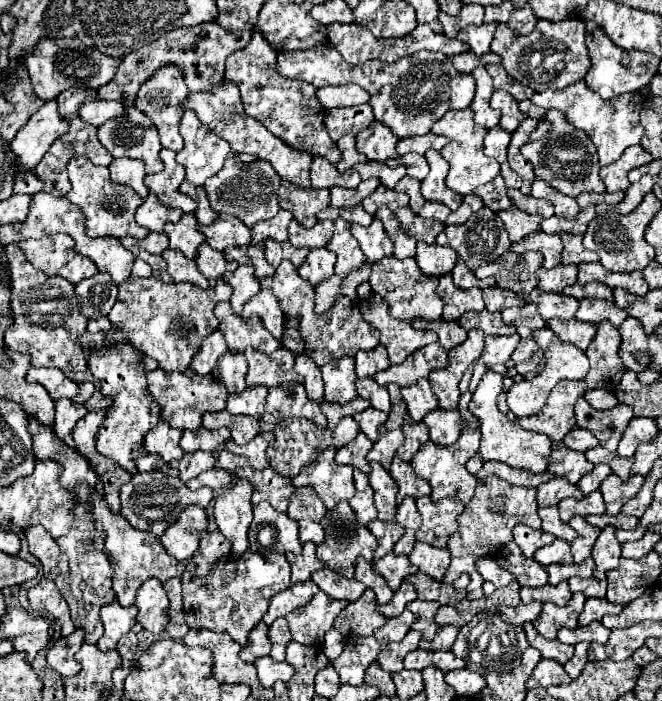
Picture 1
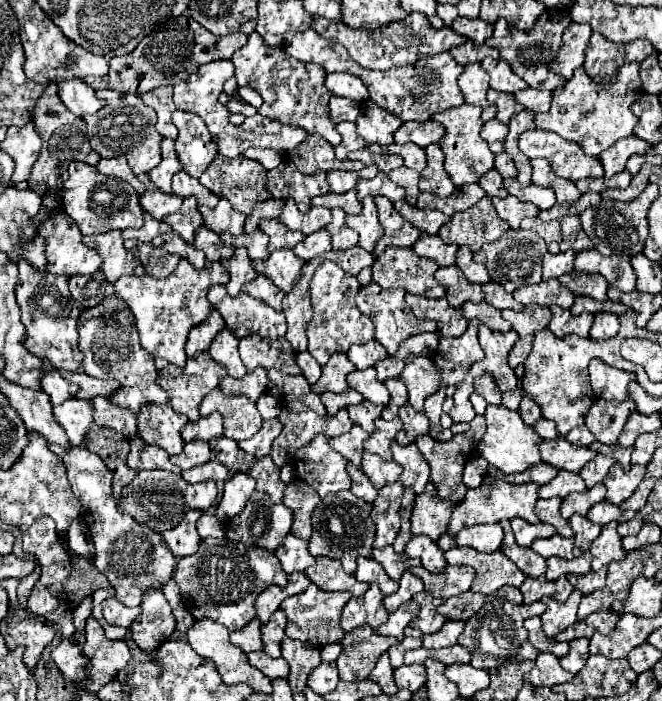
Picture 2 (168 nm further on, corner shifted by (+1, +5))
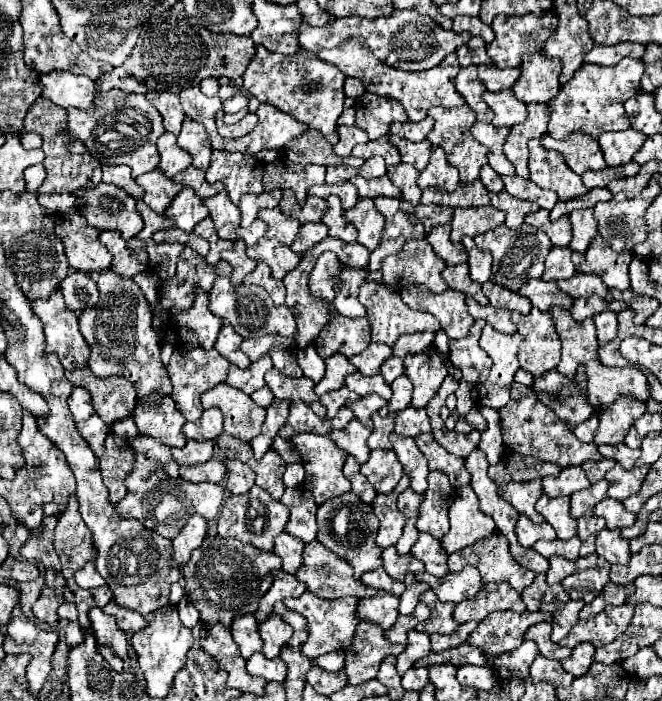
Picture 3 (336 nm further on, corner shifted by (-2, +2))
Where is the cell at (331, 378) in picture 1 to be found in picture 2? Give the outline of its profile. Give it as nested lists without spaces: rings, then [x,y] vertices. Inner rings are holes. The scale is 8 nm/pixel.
[[[334,353],[330,357],[330,361],[322,367],[322,377],[318,379],[318,383],[312,385],[312,391],[318,395],[324,391],[334,391],[334,393],[346,391],[348,389],[346,375],[354,369],[356,367],[350,363],[346,353]]]

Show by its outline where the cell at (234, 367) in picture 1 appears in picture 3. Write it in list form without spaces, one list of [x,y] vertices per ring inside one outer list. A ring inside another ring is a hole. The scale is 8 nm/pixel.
[[[225,322],[223,328],[221,328],[221,332],[219,332],[219,338],[217,338],[217,342],[215,342],[215,350],[217,350],[223,358],[227,358],[231,364],[235,364],[235,366],[239,366],[241,370],[245,370],[247,366],[251,366],[251,362],[249,362],[249,358],[239,350],[241,342],[243,342],[243,338],[235,334],[235,330],[233,330],[233,326],[229,326],[229,322]]]

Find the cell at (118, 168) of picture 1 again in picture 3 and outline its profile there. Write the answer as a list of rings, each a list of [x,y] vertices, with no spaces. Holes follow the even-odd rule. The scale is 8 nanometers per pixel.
[[[103,166],[103,182],[109,182],[109,184],[123,188],[135,200],[143,198],[143,190],[135,182],[135,178],[131,176],[129,166]]]

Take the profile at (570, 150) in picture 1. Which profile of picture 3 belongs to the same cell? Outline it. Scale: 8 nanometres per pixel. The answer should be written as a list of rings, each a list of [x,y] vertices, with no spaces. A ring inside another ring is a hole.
[[[545,134],[541,138],[541,146],[545,150],[559,152],[565,158],[567,166],[579,176],[583,176],[587,170],[597,172],[607,168],[599,142],[585,134],[571,134],[567,140],[555,140],[549,134]]]

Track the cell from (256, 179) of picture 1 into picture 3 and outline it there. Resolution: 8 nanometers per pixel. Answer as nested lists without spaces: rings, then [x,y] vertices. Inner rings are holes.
[[[213,150],[211,166],[207,170],[207,182],[223,182],[231,202],[239,204],[243,194],[263,192],[263,164],[251,154],[229,154]]]

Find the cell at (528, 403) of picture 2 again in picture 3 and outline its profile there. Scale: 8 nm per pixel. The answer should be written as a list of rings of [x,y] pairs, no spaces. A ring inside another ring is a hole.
[[[513,382],[511,400],[501,410],[501,432],[503,442],[511,446],[521,456],[535,456],[543,462],[553,462],[561,468],[565,466],[581,466],[587,460],[601,460],[603,456],[597,450],[597,444],[583,444],[575,438],[569,426],[565,426],[551,408],[541,404],[535,392],[523,384]]]

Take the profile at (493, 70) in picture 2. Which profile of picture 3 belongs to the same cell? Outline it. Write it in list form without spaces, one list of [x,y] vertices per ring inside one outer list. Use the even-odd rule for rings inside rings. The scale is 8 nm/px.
[[[479,66],[479,78],[483,80],[485,88],[489,92],[501,92],[511,90],[513,82],[521,76],[519,68],[497,68],[497,66]]]

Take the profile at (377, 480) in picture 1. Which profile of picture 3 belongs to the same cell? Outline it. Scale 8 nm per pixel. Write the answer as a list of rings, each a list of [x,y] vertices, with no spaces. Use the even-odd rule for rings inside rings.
[[[371,450],[369,460],[361,466],[361,474],[379,494],[387,494],[403,476],[403,466],[399,464],[393,450]]]

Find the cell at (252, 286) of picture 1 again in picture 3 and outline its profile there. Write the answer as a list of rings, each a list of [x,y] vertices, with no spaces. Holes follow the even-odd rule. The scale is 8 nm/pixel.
[[[241,240],[235,242],[235,248],[233,248],[233,250],[221,252],[221,258],[223,258],[225,262],[229,262],[231,268],[233,268],[233,274],[231,274],[233,286],[239,286],[239,284],[243,282],[243,278],[245,278],[249,272],[253,272],[255,266],[257,266],[257,262],[251,260],[251,258],[245,254],[245,242],[241,242]]]

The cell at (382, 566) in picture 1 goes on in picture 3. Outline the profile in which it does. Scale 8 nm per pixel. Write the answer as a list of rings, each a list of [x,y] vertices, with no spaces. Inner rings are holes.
[[[389,546],[383,550],[383,568],[389,572],[391,578],[403,580],[405,574],[409,572],[409,560],[407,556],[399,556],[395,546]]]

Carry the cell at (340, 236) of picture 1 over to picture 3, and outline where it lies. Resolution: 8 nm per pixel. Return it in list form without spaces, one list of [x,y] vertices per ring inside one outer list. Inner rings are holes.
[[[329,196],[327,204],[329,204],[329,210],[323,216],[323,224],[329,228],[329,236],[341,238],[343,242],[357,242],[357,230],[355,230],[355,226],[349,224],[349,222],[345,222],[345,218],[343,218],[341,200],[337,196]]]

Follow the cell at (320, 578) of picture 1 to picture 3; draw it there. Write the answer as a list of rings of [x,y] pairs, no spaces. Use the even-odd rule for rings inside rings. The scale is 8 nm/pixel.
[[[309,542],[303,552],[303,564],[295,574],[297,580],[307,584],[307,590],[317,594],[319,598],[343,598],[343,596],[373,596],[377,590],[365,586],[363,582],[353,578],[353,568],[337,558],[325,546],[317,542]]]

